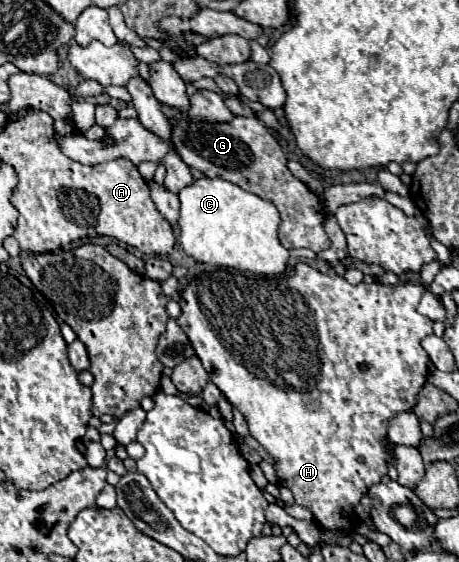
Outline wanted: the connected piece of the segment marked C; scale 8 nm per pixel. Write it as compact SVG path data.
M198 178L180 190L180 246L196 262L282 276L290 252L278 242L276 206L224 178Z

